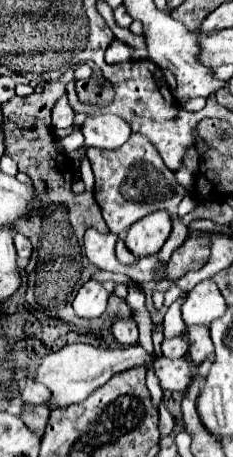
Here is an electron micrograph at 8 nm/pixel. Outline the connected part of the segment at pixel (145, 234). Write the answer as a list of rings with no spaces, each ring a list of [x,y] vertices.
[[[157,211],[155,215],[149,215],[147,219],[133,223],[133,227],[125,233],[125,245],[135,257],[155,255],[167,241],[169,233],[171,233],[169,213]]]

